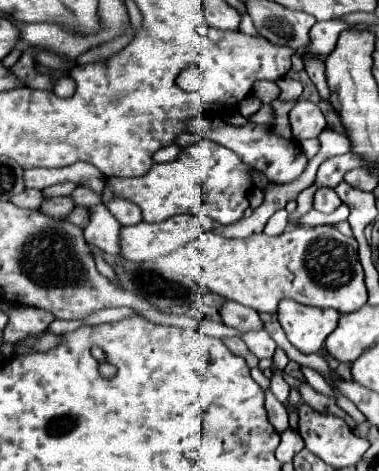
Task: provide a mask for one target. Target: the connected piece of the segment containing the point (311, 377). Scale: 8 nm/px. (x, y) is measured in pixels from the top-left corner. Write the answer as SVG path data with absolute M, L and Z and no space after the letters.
M300 366L300 369L306 382L308 382L316 391L334 398L333 390L319 373L305 366Z

